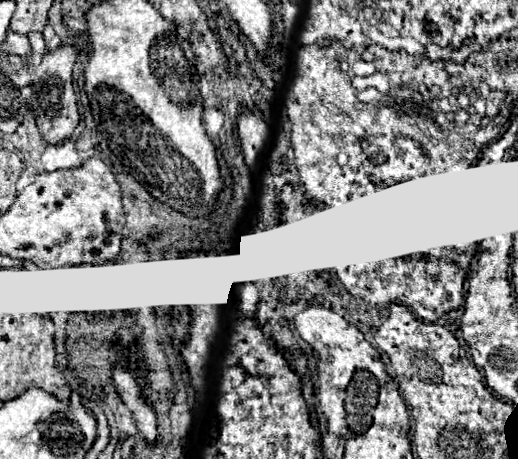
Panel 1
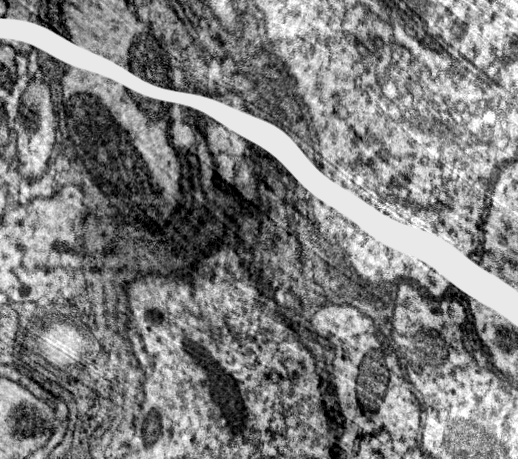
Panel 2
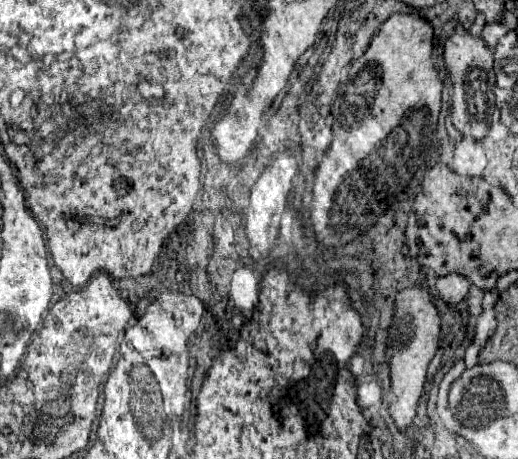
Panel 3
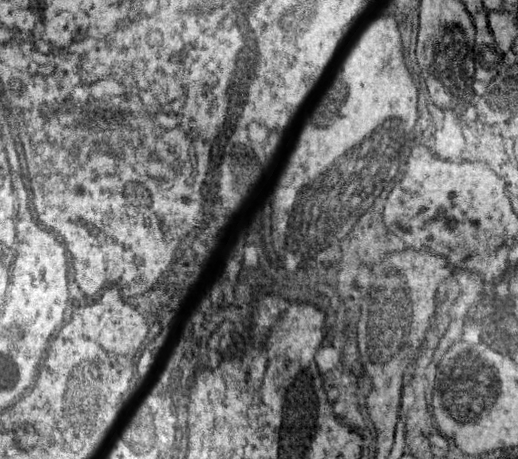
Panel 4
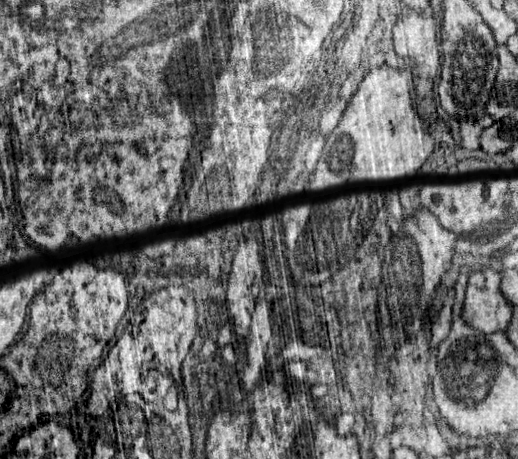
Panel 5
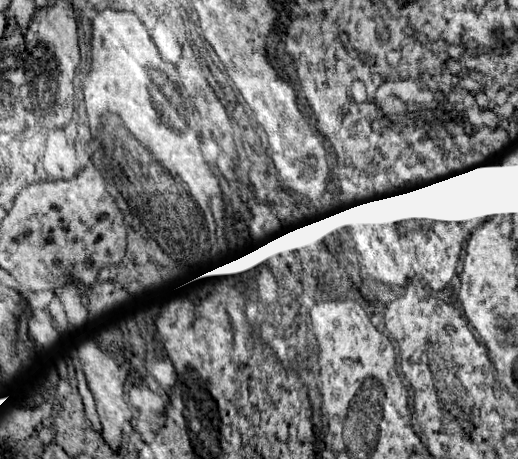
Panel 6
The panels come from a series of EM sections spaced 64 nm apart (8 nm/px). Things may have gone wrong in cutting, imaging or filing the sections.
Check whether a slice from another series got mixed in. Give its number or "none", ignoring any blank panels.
none

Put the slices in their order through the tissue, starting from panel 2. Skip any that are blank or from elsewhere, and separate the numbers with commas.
2, 1, 3, 6, 4, 5

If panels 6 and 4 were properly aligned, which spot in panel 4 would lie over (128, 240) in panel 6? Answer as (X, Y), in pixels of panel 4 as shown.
(384, 220)

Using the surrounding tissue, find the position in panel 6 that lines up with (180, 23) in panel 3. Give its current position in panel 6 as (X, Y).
(342, 28)

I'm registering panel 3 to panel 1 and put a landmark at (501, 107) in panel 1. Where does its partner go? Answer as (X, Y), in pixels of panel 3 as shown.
(0, 127)

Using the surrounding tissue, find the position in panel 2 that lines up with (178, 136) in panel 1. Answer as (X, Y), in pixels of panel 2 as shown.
(151, 154)

